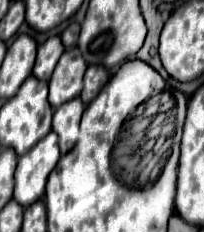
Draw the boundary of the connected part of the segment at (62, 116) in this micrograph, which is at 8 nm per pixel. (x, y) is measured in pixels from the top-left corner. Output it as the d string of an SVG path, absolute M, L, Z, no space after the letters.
M74 98L60 108L54 110L54 120L52 120L52 130L60 138L60 152L66 154L78 140L80 132L80 118L84 112L84 104L80 98Z

